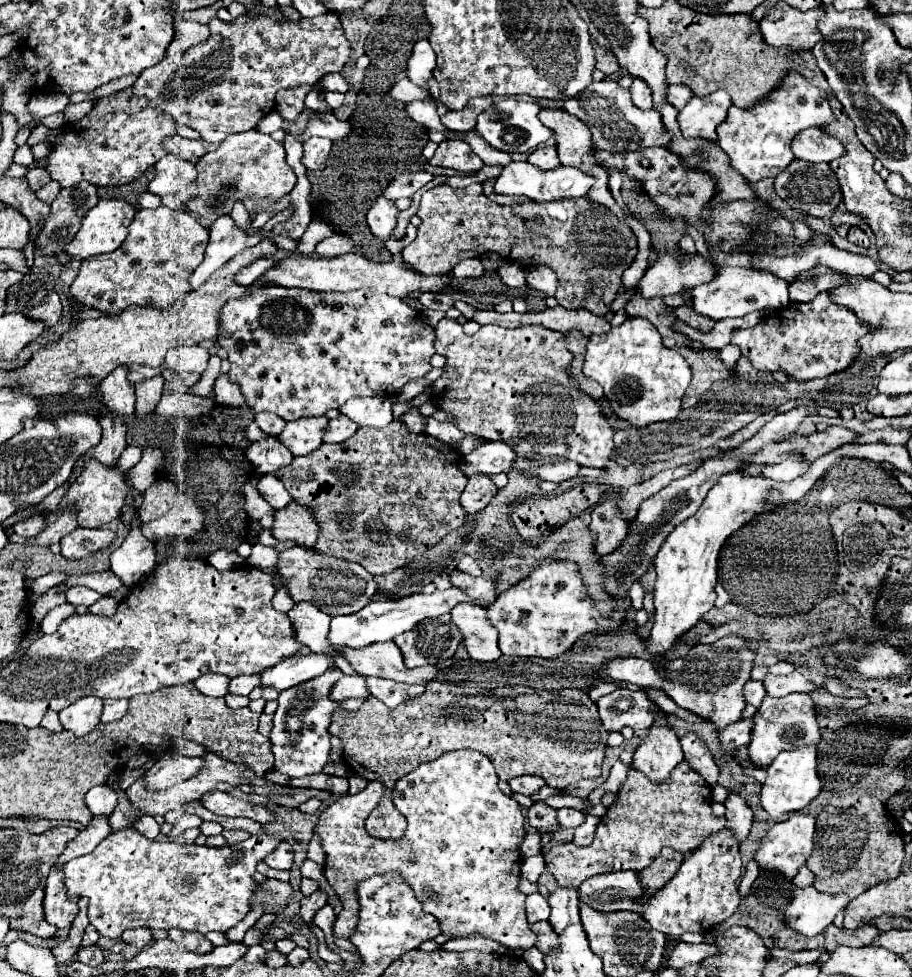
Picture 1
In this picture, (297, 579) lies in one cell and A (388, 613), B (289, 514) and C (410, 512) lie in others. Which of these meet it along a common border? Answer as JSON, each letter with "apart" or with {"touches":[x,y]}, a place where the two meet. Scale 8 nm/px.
{"A":{"touches":[354,612]},"B":{"touches":[305,545]},"C":{"touches":[346,559]}}

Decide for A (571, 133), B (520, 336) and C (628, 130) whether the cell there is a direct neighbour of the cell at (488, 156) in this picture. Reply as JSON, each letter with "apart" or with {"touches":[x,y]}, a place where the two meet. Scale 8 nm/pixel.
{"A":"apart","B":"apart","C":"apart"}

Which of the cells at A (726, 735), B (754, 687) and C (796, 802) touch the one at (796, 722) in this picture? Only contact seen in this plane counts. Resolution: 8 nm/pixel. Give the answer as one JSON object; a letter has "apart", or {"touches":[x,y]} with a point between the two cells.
{"A":{"touches":[752,730]},"B":{"touches":[761,701]},"C":{"touches":[789,749]}}

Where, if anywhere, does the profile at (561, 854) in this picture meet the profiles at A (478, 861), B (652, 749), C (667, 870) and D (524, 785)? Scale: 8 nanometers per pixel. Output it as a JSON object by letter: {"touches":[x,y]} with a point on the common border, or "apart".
{"A":"apart","B":{"touches":[656,783]},"C":{"touches":[660,852]},"D":"apart"}

